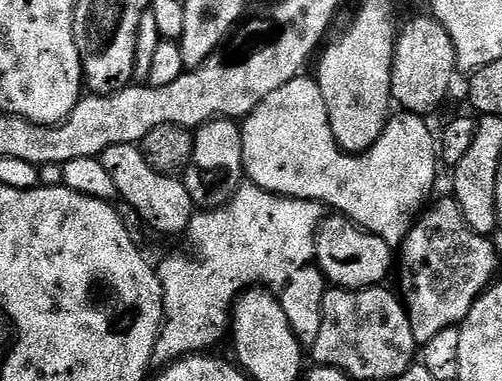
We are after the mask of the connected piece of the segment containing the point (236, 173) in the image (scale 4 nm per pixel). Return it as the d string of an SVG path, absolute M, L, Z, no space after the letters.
M227 117L207 121L194 133L194 155L188 172L182 180L197 210L220 209L227 205L245 180L244 156L242 155L241 126Z

